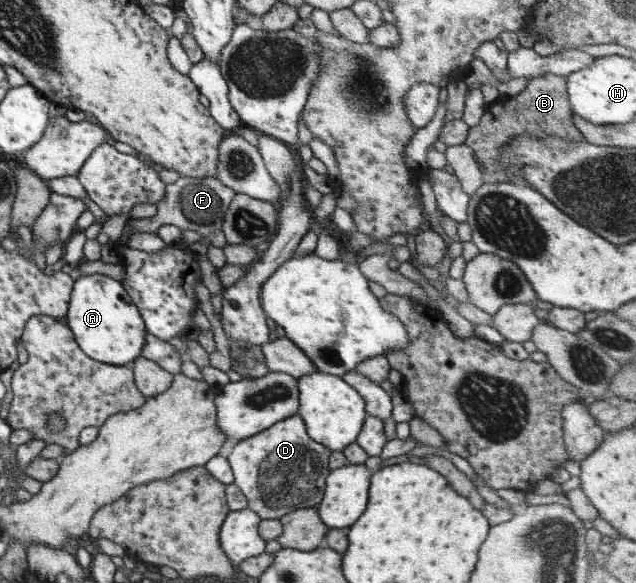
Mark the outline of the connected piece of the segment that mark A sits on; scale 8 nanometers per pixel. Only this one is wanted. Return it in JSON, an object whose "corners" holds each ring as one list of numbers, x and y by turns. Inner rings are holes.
{"corners":[[102,274,81,275,72,283,68,307,63,322,89,358,105,364,128,366,140,354,146,328,136,306,119,281]]}

